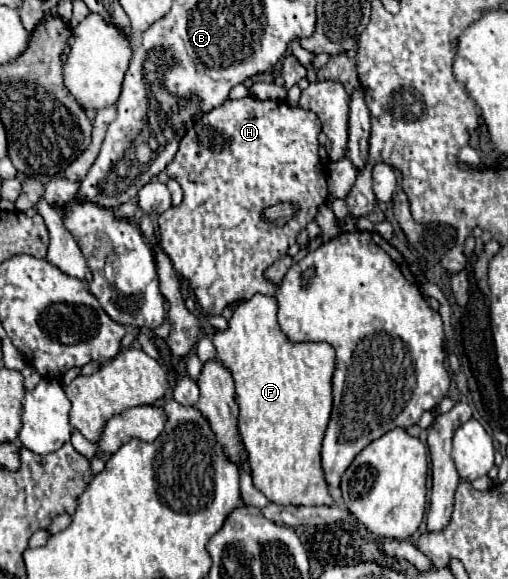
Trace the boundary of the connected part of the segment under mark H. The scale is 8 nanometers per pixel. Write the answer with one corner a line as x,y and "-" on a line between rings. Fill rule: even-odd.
244,97
212,109
182,137
180,149
166,167
166,173
180,183
184,199
178,207
170,207
158,217
158,229
162,249
172,259
176,273
188,279
204,317
222,315
224,307
246,301
256,293
272,295
276,291
276,287
262,277
264,269
286,255
298,231
314,219
318,205
328,197
326,171
318,157
320,131
320,119
312,111
290,107
282,101
-
278,201
292,201
298,205
298,211
290,223
274,229
272,223
260,219
260,211

